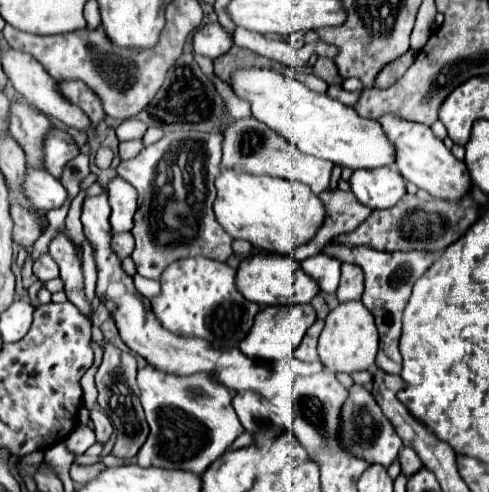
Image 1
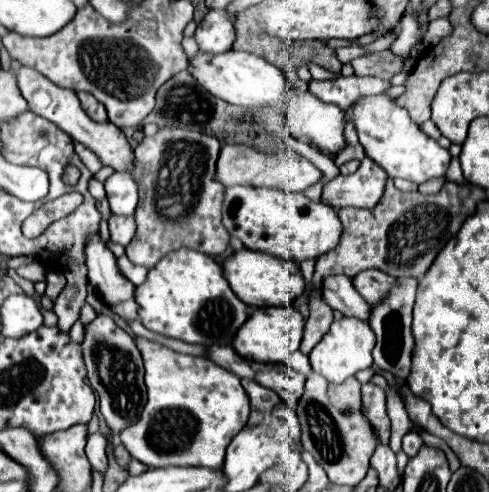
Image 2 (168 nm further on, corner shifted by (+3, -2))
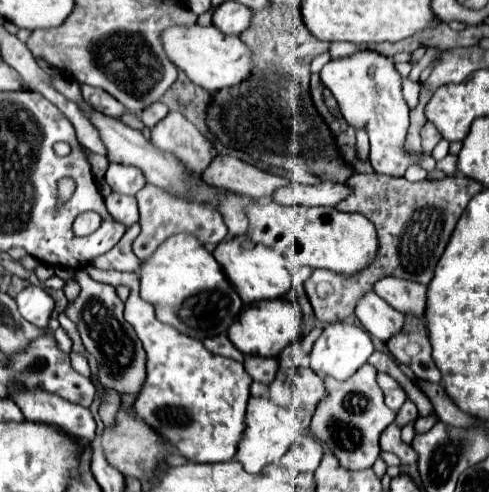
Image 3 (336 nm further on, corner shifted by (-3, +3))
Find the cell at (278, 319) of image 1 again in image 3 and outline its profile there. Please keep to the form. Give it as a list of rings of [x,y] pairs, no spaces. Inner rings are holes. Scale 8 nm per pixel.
[[[286,299],[274,301],[256,301],[240,311],[236,323],[228,329],[228,339],[244,353],[244,355],[262,355],[262,357],[278,357],[292,341],[300,337],[300,313]]]

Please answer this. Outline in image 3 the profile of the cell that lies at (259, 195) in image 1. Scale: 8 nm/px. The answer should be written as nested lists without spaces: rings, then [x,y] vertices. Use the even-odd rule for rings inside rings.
[[[258,201],[248,209],[248,235],[254,243],[264,243],[298,265],[328,269],[342,277],[360,273],[376,259],[376,227],[360,213],[342,213],[334,207],[286,207],[274,201]]]

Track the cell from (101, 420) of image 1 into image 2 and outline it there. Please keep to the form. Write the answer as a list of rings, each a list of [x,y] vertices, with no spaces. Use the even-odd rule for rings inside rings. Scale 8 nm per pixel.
[[[100,432],[90,434],[90,436],[88,436],[88,444],[86,444],[86,456],[88,456],[92,468],[98,470],[98,472],[102,472],[102,474],[104,474],[104,470],[106,470],[106,466],[108,466],[106,444],[108,444],[108,440],[106,440],[106,436],[100,434]]]

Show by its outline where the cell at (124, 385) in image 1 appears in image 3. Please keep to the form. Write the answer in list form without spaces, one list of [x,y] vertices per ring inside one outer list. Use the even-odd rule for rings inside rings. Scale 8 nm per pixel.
[[[78,271],[76,279],[80,283],[80,295],[74,301],[68,301],[66,315],[76,323],[84,347],[98,359],[102,385],[120,393],[138,393],[146,377],[146,353],[134,327],[122,317],[124,303],[112,285],[94,281],[84,271]]]

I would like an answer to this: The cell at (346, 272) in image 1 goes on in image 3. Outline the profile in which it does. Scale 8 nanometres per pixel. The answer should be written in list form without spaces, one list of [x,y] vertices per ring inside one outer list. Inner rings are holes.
[[[384,277],[374,285],[374,293],[390,303],[396,311],[404,315],[416,315],[420,319],[424,319],[426,291],[426,285],[396,277]]]

